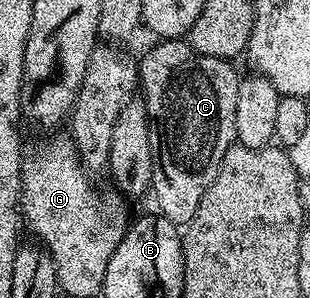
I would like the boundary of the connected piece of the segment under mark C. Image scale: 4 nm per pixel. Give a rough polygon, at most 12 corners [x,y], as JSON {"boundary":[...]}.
{"boundary":[[162,39],[138,61],[152,198],[189,225],[235,144],[240,73]]}

